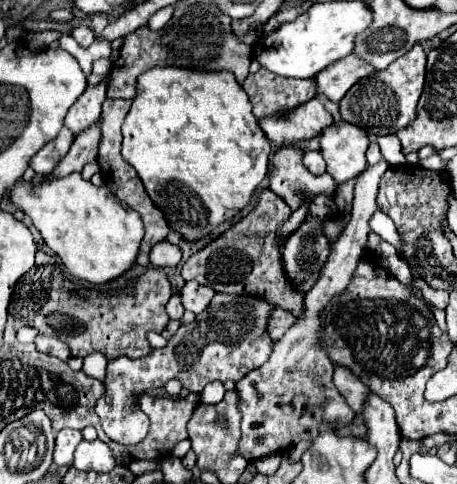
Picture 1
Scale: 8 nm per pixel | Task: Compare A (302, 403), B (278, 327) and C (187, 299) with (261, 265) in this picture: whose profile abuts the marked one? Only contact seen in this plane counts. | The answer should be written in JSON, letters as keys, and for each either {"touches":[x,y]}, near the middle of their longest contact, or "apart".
{"A":{"touches":[301,306]},"B":{"touches":[286,309]},"C":{"touches":[201,284]}}

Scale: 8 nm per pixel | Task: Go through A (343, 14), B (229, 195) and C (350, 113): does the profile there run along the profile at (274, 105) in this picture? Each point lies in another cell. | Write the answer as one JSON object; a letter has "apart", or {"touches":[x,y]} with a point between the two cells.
{"A":{"touches":[285,76]},"B":{"touches":[249,102]},"C":"apart"}

